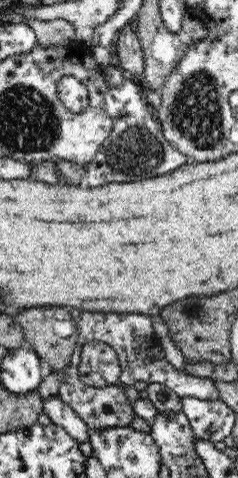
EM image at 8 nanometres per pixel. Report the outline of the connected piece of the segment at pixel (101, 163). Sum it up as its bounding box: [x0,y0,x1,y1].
[86,76,189,187]

